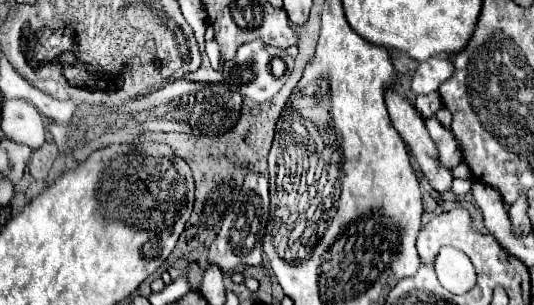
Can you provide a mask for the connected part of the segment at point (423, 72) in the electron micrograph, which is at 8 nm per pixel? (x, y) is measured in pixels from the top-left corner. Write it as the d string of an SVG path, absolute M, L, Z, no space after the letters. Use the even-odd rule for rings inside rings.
M433 56L419 64L411 82L411 90L415 96L427 96L435 92L441 86L441 82L445 82L451 74L453 64L445 56Z

